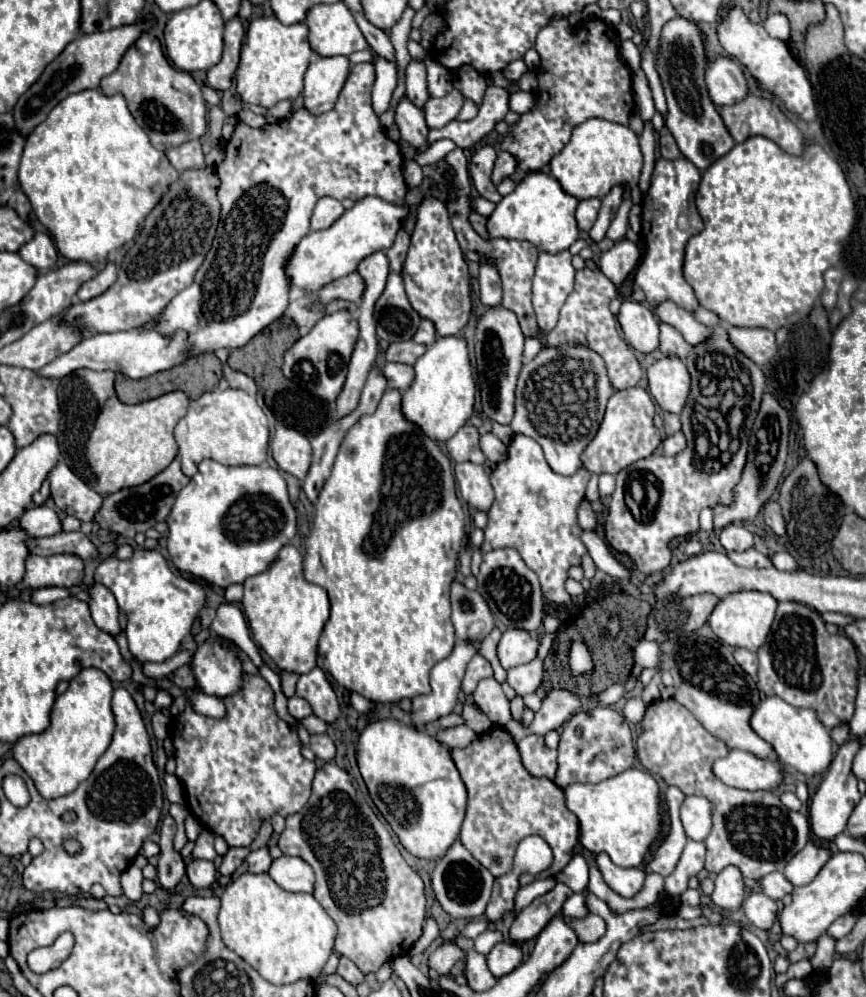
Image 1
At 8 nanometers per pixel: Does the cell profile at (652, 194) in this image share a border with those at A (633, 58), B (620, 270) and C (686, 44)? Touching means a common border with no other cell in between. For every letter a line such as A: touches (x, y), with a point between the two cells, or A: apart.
A: apart
B: touches (640, 259)
C: touches (692, 163)

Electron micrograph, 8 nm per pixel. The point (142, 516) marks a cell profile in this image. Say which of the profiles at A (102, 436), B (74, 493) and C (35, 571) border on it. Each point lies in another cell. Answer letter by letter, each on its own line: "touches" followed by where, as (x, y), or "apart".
A: touches (144, 482)
B: touches (99, 508)
C: apart

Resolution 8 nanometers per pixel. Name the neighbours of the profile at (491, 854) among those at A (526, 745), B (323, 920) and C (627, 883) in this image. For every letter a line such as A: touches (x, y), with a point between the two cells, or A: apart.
A: touches (526, 768)
B: apart
C: apart

